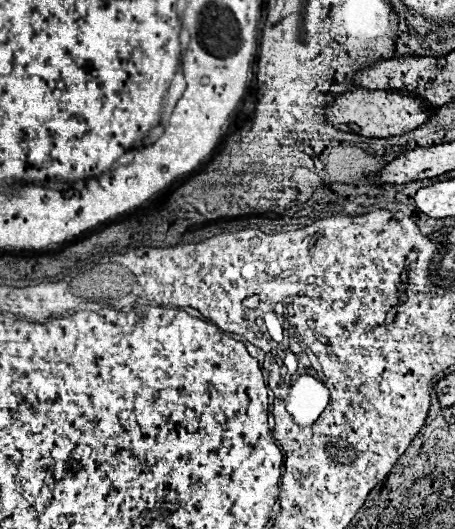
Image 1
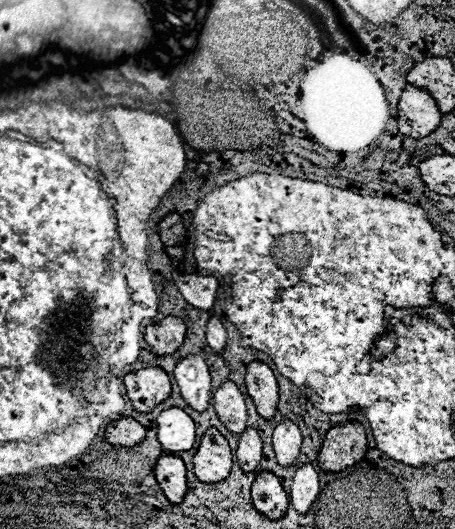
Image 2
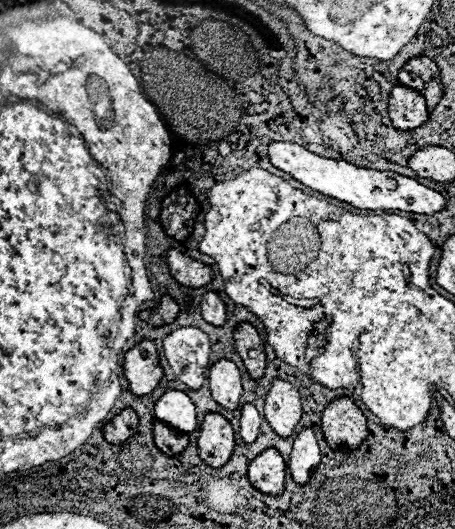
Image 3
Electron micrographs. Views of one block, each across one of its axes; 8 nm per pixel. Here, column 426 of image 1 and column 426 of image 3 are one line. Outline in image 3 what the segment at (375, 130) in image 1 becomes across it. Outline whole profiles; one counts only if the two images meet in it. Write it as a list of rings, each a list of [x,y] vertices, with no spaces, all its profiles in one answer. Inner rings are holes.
[[[394,86],[388,98],[388,114],[396,130],[416,128],[428,120],[426,100],[418,90]]]

